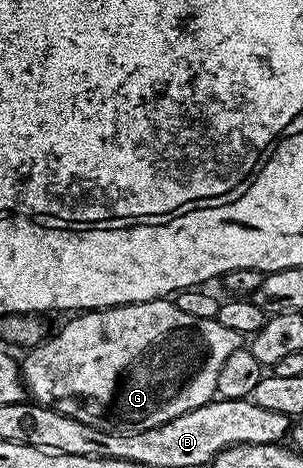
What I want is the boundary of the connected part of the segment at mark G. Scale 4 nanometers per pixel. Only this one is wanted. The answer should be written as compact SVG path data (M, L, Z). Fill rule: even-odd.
M169 297L152 299L142 303L122 303L120 307L90 309L74 314L70 319L73 320L70 323L63 324L58 335L50 334L41 346L32 348L26 354L29 356L26 357L25 363L23 359L23 362L20 364L28 394L43 407L50 407L52 411L63 413L75 421L83 421L83 425L91 425L95 429L110 431L111 433L155 429L155 425L163 425L191 409L199 409L203 405L212 403L217 395L219 373L222 371L227 357L231 357L231 353L235 353L243 345L243 336L235 333L235 329L226 329L225 326L219 325L219 321L216 318L190 317L188 313L183 313L183 309L179 309L176 302Z

